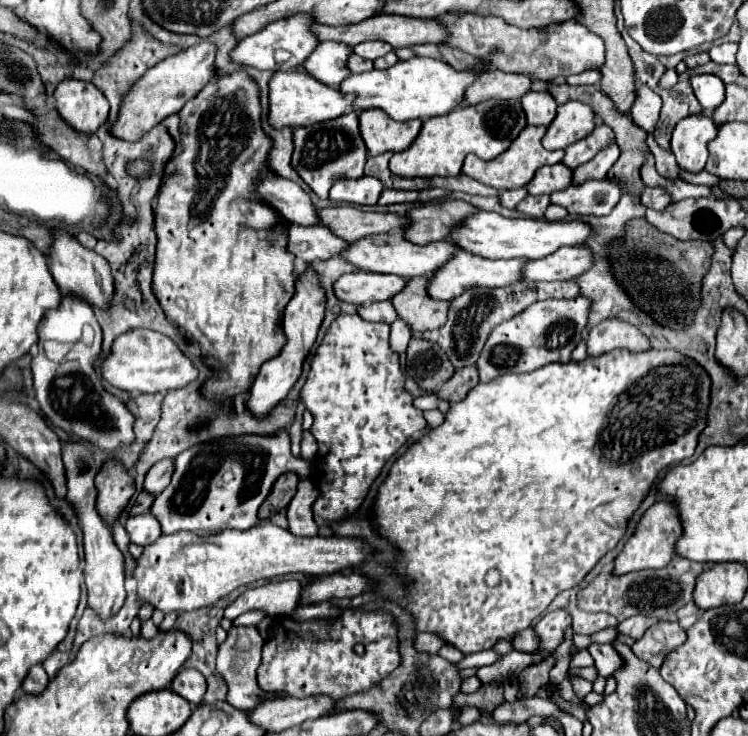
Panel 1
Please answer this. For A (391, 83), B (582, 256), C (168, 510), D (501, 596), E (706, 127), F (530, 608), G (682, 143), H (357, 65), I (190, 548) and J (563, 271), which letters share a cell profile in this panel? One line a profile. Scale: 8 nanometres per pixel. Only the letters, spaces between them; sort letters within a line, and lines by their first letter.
A
B J
C
D F
E G
H
I

